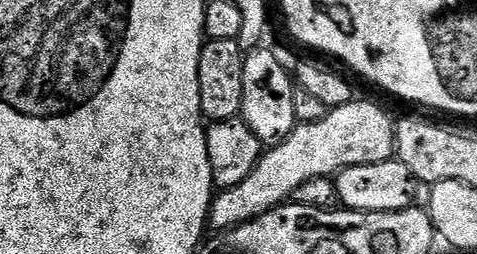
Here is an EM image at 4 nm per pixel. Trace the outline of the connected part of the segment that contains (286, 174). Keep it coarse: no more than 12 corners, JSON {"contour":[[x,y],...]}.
{"contour":[[353,99],[297,124],[238,187],[215,194],[235,229],[310,179],[393,160],[393,118]]}

